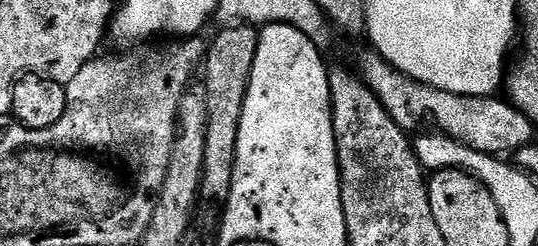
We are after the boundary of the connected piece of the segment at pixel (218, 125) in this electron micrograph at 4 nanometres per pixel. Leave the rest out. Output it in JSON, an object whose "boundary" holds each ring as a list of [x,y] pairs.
{"boundary":[[[233,24],[219,29],[221,32],[207,45],[202,61],[208,121],[206,122],[206,158],[204,177],[200,183],[200,200],[203,203],[223,206],[230,198],[230,186],[234,182],[234,162],[238,150],[238,126],[242,122],[242,106],[250,86],[250,74],[254,70],[254,54],[258,54],[259,31],[250,24]]]}

